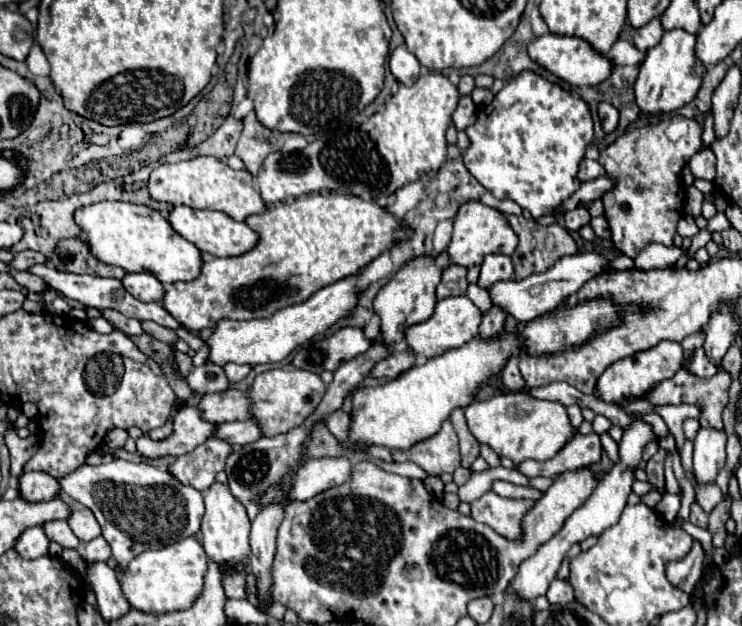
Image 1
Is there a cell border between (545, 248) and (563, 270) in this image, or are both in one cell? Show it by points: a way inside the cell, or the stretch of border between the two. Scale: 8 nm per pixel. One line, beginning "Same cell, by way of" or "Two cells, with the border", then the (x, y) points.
Two cells, with the border (513, 279), (521, 281), (532, 276), (534, 273), (542, 274), (548, 272), (563, 256), (572, 256), (579, 253)

